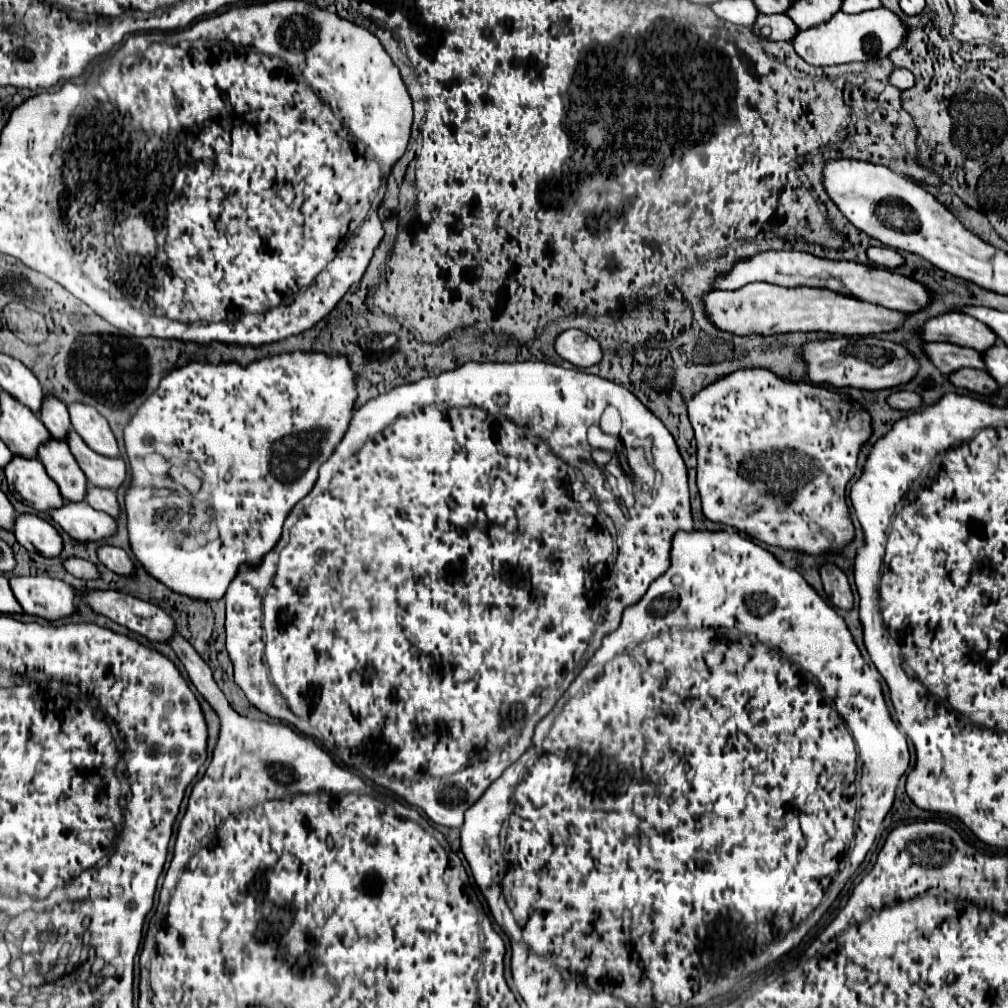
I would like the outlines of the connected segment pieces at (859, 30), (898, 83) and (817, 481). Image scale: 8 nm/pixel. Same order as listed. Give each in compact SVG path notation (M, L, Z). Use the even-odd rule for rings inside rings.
M882 7L864 11L860 15L840 13L836 15L836 19L830 19L820 27L812 27L812 31L800 31L800 35L796 35L792 45L806 63L816 67L830 67L830 65L844 65L854 61L866 63L880 57L890 57L892 51L904 45L908 33L910 27L896 13Z
M894 69L894 73L890 75L890 83L900 91L906 91L914 87L914 75L908 69Z
M746 367L746 369L734 371L732 375L720 377L716 381L716 385L708 385L702 391L698 391L696 397L688 403L688 417L690 417L696 439L696 485L698 485L698 493L700 493L700 499L702 499L702 513L704 513L706 519L710 519L712 523L722 523L722 525L728 525L728 527L736 527L738 531L742 531L742 533L746 533L746 535L750 535L750 537L754 537L754 539L758 539L758 541L762 541L766 545L776 545L776 547L782 547L786 551L796 551L796 553L814 555L814 557L828 555L830 551L838 551L838 549L844 551L844 547L854 541L856 531L854 531L854 525L852 525L850 509L846 505L846 485L856 473L860 447L872 435L872 417L862 405L842 397L838 391L832 391L832 389L828 389L824 385L814 385L814 383L810 383L806 379L792 381L792 379L778 377L776 373L772 373L766 367L754 367L754 369ZM760 453L764 453L764 471L758 471L758 469L752 469L752 471L748 469L746 471L744 459L746 457L748 459L758 457Z

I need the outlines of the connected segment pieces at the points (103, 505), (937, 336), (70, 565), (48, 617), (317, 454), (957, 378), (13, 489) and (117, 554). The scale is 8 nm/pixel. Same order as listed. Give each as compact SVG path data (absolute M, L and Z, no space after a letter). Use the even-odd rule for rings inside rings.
M88 485L88 495L86 495L86 503L92 505L96 511L104 511L112 517L120 517L120 503L116 499L116 493L114 491L108 491L108 489L100 489L96 485Z
M950 313L930 319L924 325L924 341L948 341L986 353L998 343L998 337L978 319L964 313Z
M76 557L66 559L64 567L66 567L68 573L72 573L78 579L98 579L100 577L96 565L90 563L90 561L84 561L84 559L76 559Z
M48 575L14 577L10 587L28 615L44 619L48 623L66 619L78 611L78 591Z
M300 351L266 357L248 367L236 367L236 363L220 363L220 367L212 367L210 363L188 363L180 367L180 371L166 375L124 431L128 463L134 471L134 479L126 491L125 506L130 545L138 563L176 593L206 601L224 597L240 563L260 563L280 539L282 523L290 509L314 487L320 465L332 455L352 419L356 401L354 381L356 375L348 367L344 355L328 357L324 353ZM163 459L174 463L186 463L188 459L198 461L196 473L204 483L202 497L212 495L214 499L212 513L216 517L218 537L208 537L202 545L192 549L184 545L184 537L196 537L198 533L208 533L208 529L204 525L200 529L192 527L194 515L190 515L189 498L167 487L158 489L154 485L155 477L158 482L168 475L163 470Z
M972 369L956 371L950 375L950 381L956 387L964 387L964 389L980 393L980 395L996 395L1000 391L1000 385L986 371L972 371Z
M16 455L12 463L4 467L4 473L10 493L24 505L42 513L48 513L50 509L60 509L64 505L64 497L58 485L48 477L40 461Z
M102 545L98 549L98 557L100 561L114 573L124 575L124 577L132 577L136 573L136 565L134 561L128 557L128 553L120 547L112 547L112 545Z

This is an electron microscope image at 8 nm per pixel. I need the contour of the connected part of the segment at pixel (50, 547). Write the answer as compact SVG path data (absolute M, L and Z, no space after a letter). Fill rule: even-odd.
M20 515L16 519L14 535L24 549L40 553L44 557L60 557L64 549L60 533L38 515Z

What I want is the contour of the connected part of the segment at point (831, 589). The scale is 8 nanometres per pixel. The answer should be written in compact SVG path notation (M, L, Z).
M824 565L820 569L820 575L822 575L824 591L830 597L830 601L836 607L840 607L840 609L850 611L852 605L854 605L854 595L850 591L850 585L848 585L846 575L838 567L834 567L834 565Z

